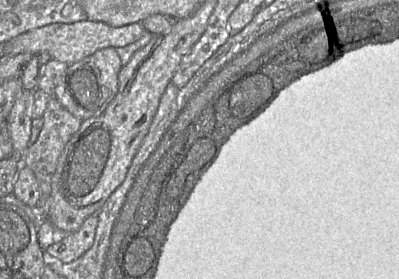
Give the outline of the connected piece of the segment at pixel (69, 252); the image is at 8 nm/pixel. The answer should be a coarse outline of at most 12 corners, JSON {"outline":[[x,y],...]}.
{"outline":[[97,214],[76,231],[47,247],[46,254],[63,263],[76,260],[91,248]]}

